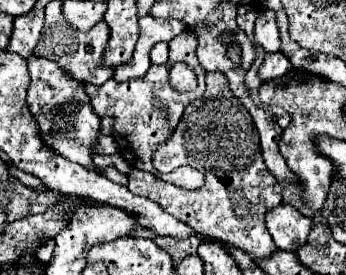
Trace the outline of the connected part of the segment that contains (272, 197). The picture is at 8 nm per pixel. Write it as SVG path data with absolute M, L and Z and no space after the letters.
M207 73L203 97L189 103L175 133L155 151L153 165L161 173L173 171L179 165L191 165L205 175L205 185L187 191L133 167L127 185L131 193L159 203L163 211L191 225L199 235L219 239L249 255L269 257L277 249L265 227L265 211L281 203L281 185L267 171L253 119L231 93L223 73Z

